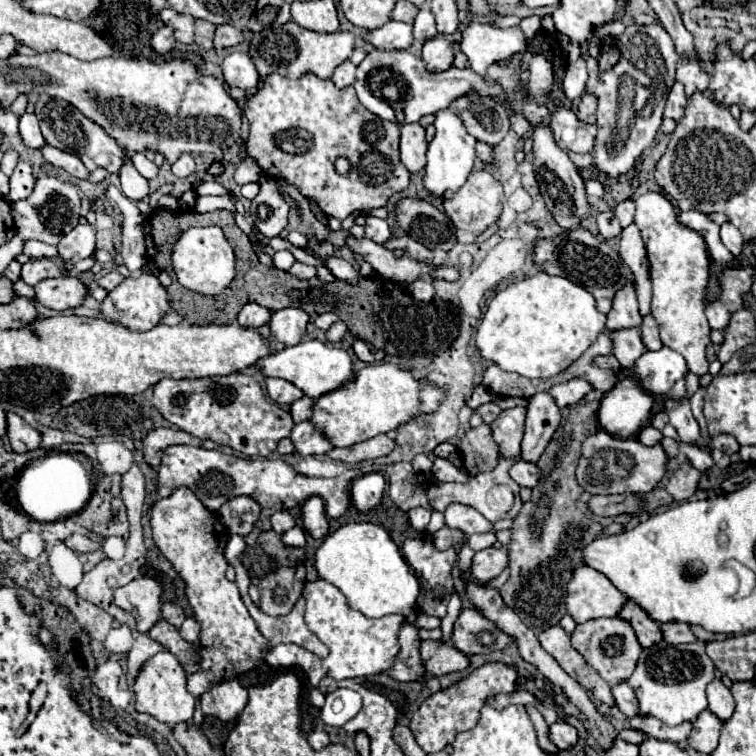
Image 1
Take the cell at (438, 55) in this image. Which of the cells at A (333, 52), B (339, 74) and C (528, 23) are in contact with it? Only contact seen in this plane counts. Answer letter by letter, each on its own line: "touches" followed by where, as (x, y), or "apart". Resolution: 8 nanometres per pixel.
A: apart
B: apart
C: apart

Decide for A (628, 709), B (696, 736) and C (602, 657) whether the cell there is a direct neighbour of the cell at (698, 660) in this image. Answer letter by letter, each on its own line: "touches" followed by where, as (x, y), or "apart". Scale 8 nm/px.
A: touches (636, 697)
B: touches (698, 715)
C: touches (636, 664)

